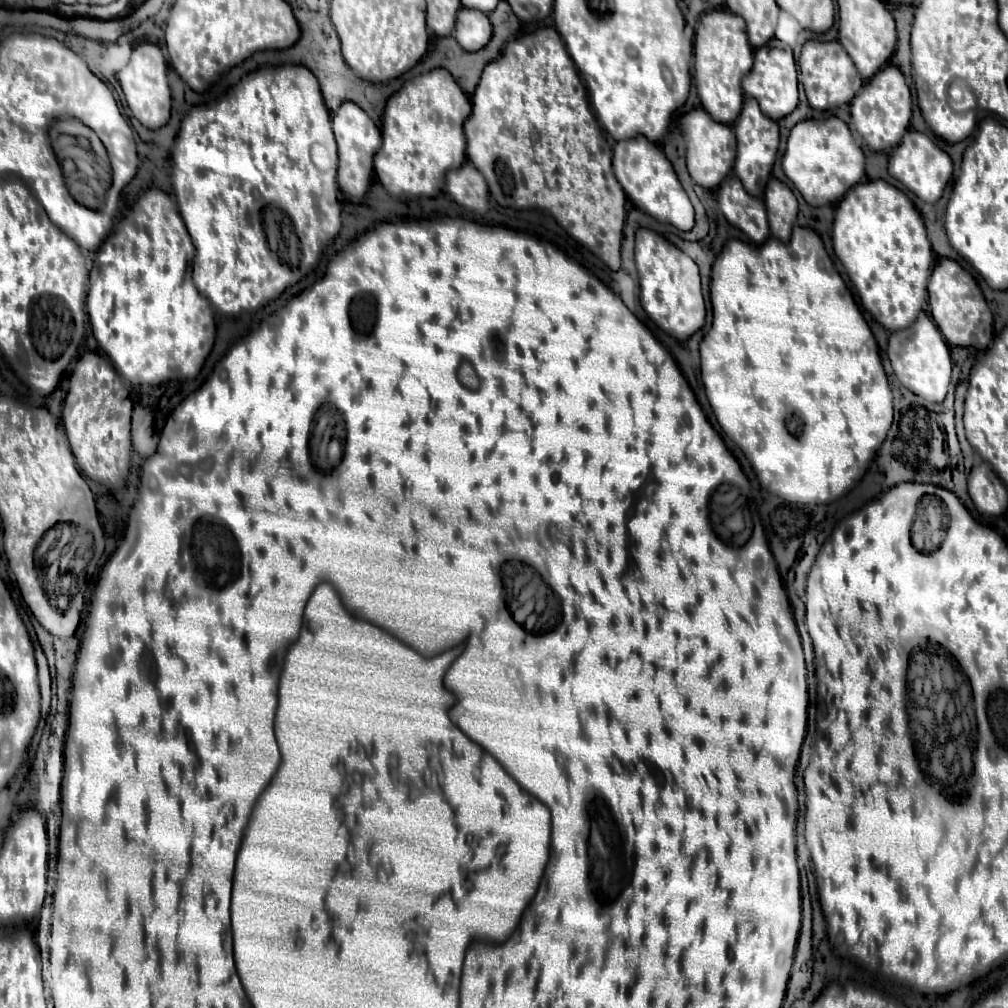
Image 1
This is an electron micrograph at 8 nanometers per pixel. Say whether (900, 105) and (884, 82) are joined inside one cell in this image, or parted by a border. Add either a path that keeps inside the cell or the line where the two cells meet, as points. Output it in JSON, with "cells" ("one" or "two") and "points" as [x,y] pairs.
{"cells":"one","points":[[906,96],[895,80]]}

